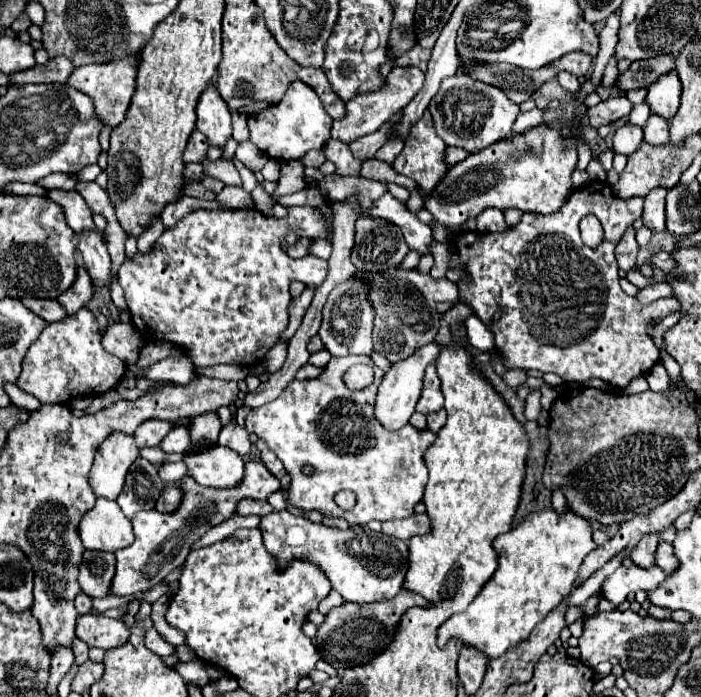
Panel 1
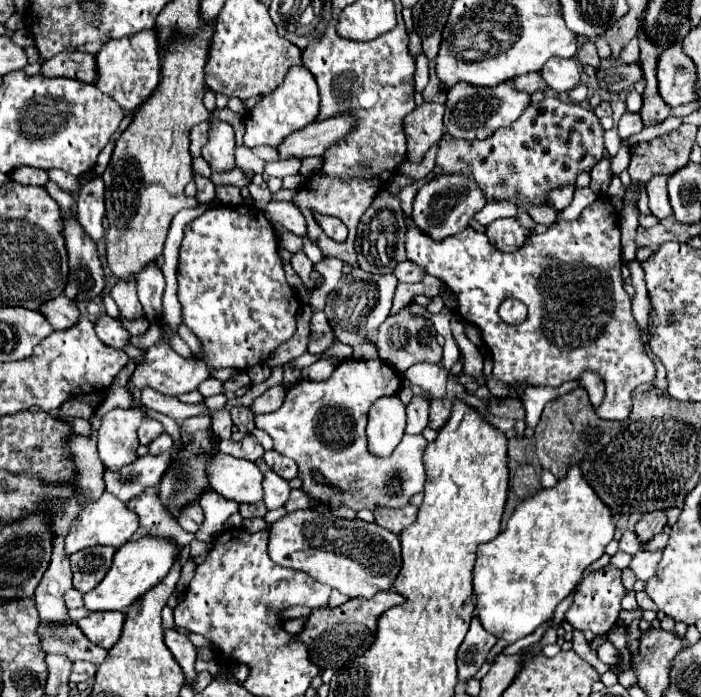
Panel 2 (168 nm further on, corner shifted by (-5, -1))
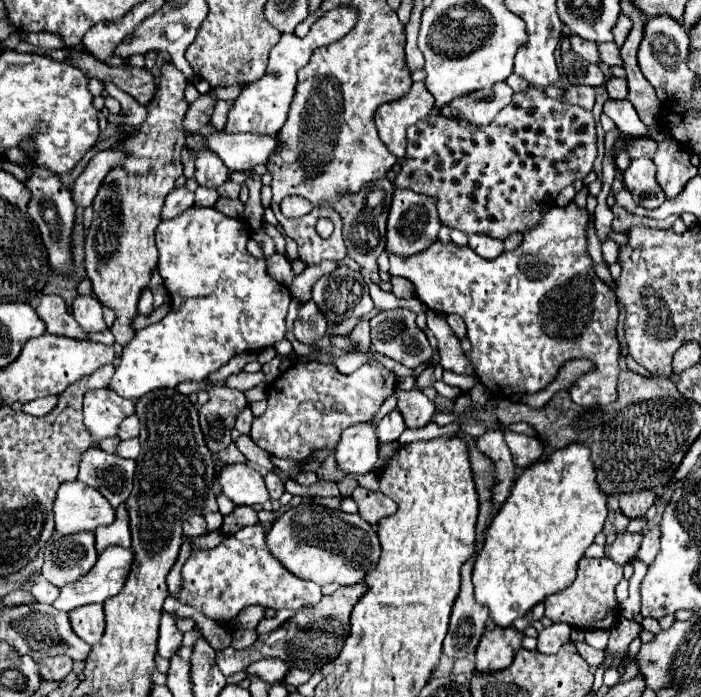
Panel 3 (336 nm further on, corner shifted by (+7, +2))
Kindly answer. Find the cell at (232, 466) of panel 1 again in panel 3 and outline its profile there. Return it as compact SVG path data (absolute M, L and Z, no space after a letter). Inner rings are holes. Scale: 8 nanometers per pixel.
M226 464L218 470L216 480L222 486L222 494L234 504L260 508L268 500L268 490L262 474L248 464Z

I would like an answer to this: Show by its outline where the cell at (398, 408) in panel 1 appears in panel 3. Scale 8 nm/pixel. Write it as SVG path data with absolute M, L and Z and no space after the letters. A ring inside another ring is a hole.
M368 420L346 428L334 456L338 460L338 468L348 474L370 472L378 460L376 424Z

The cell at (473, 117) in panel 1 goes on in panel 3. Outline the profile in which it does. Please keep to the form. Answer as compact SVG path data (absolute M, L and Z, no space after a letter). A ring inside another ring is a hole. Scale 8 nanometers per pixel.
M494 84L490 90L476 90L466 96L454 98L450 104L442 106L440 114L450 120L466 120L474 126L490 124L496 114L512 102L514 90L506 84Z

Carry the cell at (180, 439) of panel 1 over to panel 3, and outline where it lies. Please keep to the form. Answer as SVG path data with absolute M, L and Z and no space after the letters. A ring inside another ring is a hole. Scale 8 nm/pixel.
M130 438L130 440L120 442L116 454L124 456L124 458L136 458L140 454L140 440L138 438Z

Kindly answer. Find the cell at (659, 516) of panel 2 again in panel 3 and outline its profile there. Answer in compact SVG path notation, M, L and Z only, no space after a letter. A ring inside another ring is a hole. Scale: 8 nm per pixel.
M634 492L628 496L620 496L620 508L624 516L628 516L630 520L642 518L654 504L654 498L656 498L654 492Z

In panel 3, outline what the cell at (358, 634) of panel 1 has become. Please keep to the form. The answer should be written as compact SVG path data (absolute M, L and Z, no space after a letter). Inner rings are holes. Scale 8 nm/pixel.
M354 584L354 586L344 586L340 590L336 590L332 596L324 596L318 604L314 606L306 606L300 612L296 612L296 616L292 616L290 620L286 620L282 624L282 638L272 644L266 642L266 634L258 636L258 640L248 648L248 650L234 650L234 648L224 648L216 652L216 666L220 668L220 672L224 676L242 672L250 662L262 660L262 658L282 658L288 660L288 664L292 664L292 668L300 668L300 670L316 670L322 668L324 664L332 662L342 646L344 640L348 638L350 632L350 614L356 606L356 602L368 592L368 586L362 584Z

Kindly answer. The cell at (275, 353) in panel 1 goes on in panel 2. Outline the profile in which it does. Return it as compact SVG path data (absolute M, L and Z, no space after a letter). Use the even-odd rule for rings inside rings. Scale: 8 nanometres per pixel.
M276 385L276 387L270 387L268 391L264 391L254 403L252 403L252 411L254 413L272 413L276 411L282 401L284 401L284 387L282 385Z

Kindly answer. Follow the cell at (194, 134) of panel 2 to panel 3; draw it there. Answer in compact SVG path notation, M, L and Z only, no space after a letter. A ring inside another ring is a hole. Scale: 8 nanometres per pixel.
M202 94L194 104L190 104L184 120L182 120L182 128L186 134L194 134L198 132L202 126L206 126L210 122L210 116L214 112L214 104L216 100L210 94Z

